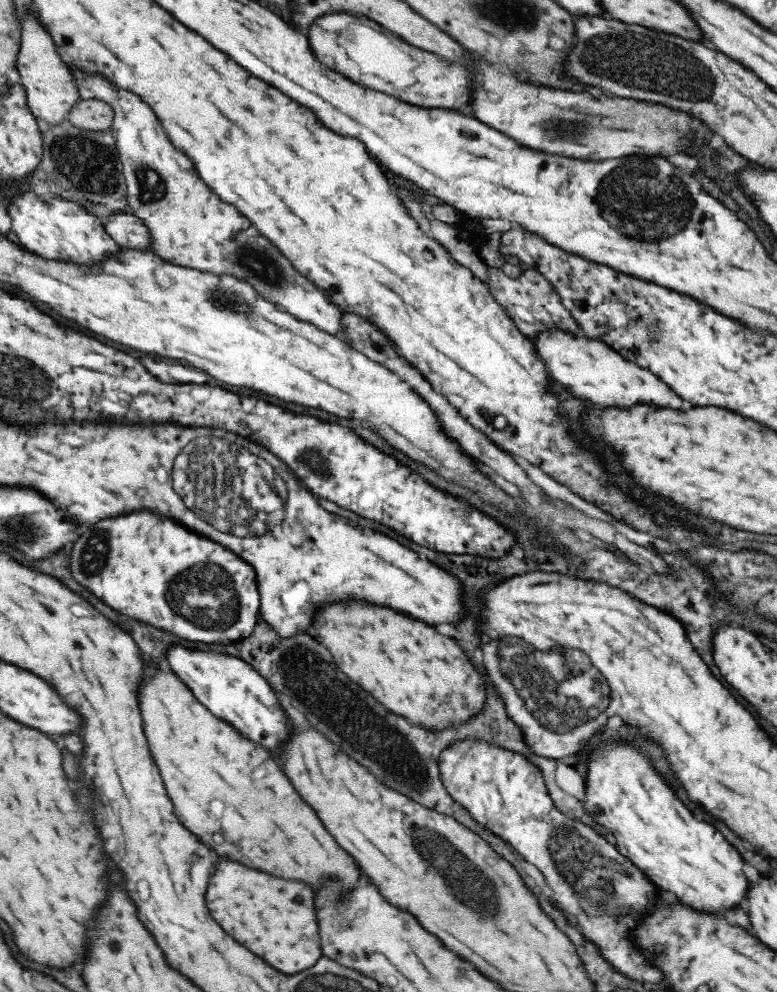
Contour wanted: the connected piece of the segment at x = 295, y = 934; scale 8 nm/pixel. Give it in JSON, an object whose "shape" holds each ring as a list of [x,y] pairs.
{"shape":[[[219,862],[209,878],[205,904],[213,920],[229,936],[283,974],[305,970],[321,956],[313,892],[305,884],[271,878],[269,874],[245,868],[237,862]]]}

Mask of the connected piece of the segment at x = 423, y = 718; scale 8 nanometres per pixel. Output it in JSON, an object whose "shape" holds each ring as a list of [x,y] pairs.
{"shape":[[[339,602],[321,608],[315,614],[312,626],[319,636],[317,641],[329,650],[339,670],[351,682],[359,684],[375,702],[411,724],[419,724],[425,730],[443,730],[469,721],[483,709],[486,688],[479,672],[469,664],[467,656],[453,640],[439,636],[423,622],[405,618],[389,608],[369,608],[365,602]]]}

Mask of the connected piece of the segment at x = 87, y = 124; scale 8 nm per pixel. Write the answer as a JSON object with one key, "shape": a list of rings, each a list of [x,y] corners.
{"shape":[[[91,98],[78,100],[70,108],[67,119],[71,126],[75,126],[81,132],[83,130],[99,132],[110,128],[112,116],[112,108],[109,104]]]}

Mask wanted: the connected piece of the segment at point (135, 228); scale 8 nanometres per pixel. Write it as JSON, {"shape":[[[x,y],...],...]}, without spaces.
{"shape":[[[113,213],[101,223],[105,234],[111,237],[119,248],[141,251],[149,249],[150,236],[147,227],[130,213]]]}

